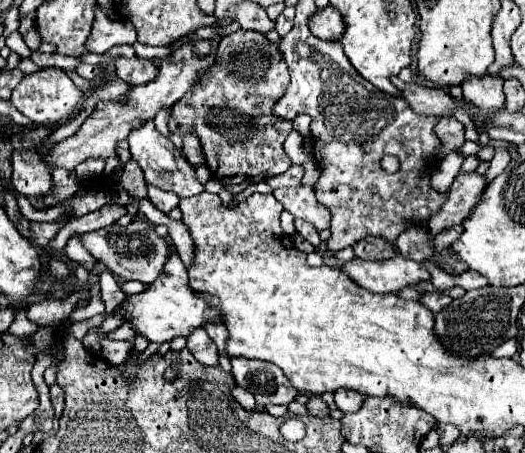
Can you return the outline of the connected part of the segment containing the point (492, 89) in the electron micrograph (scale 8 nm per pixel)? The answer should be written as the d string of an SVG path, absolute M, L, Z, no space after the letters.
M485 73L483 77L467 75L467 79L463 81L463 97L475 107L479 107L479 113L475 117L475 127L477 127L477 121L483 115L489 115L491 111L501 109L505 105L503 79L489 73Z

